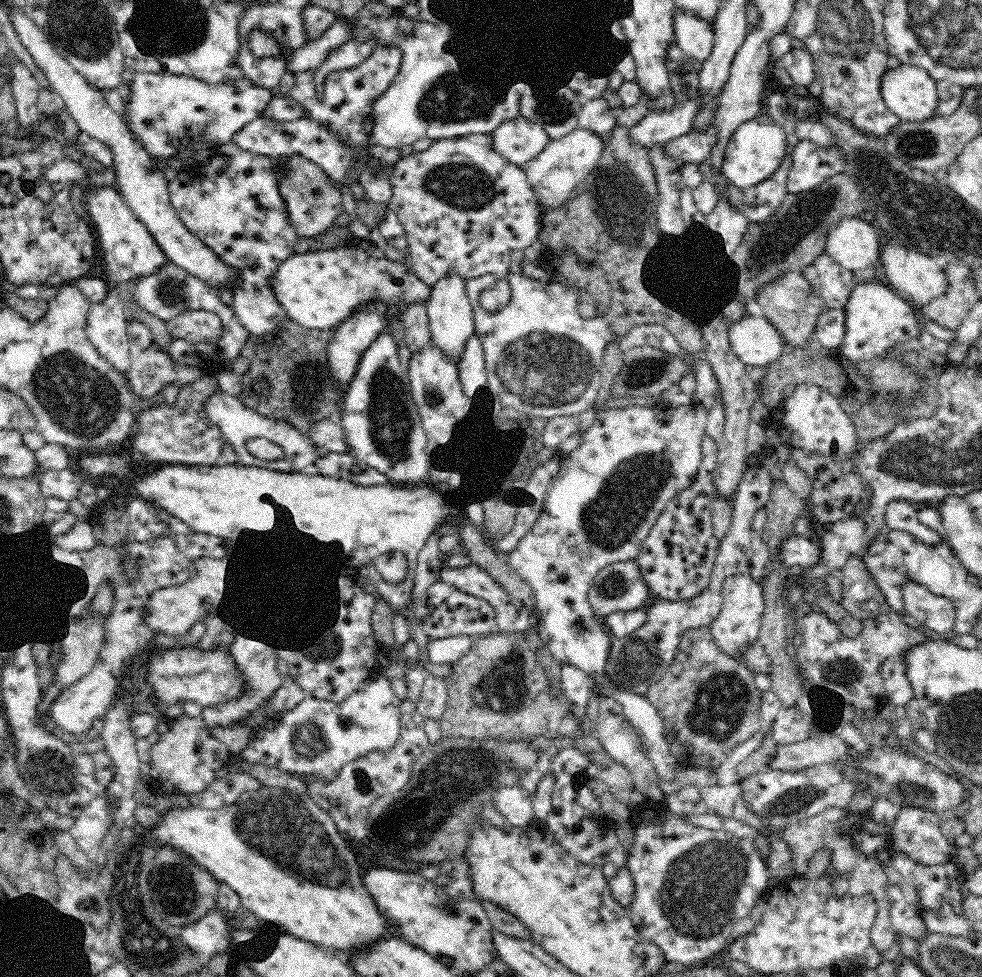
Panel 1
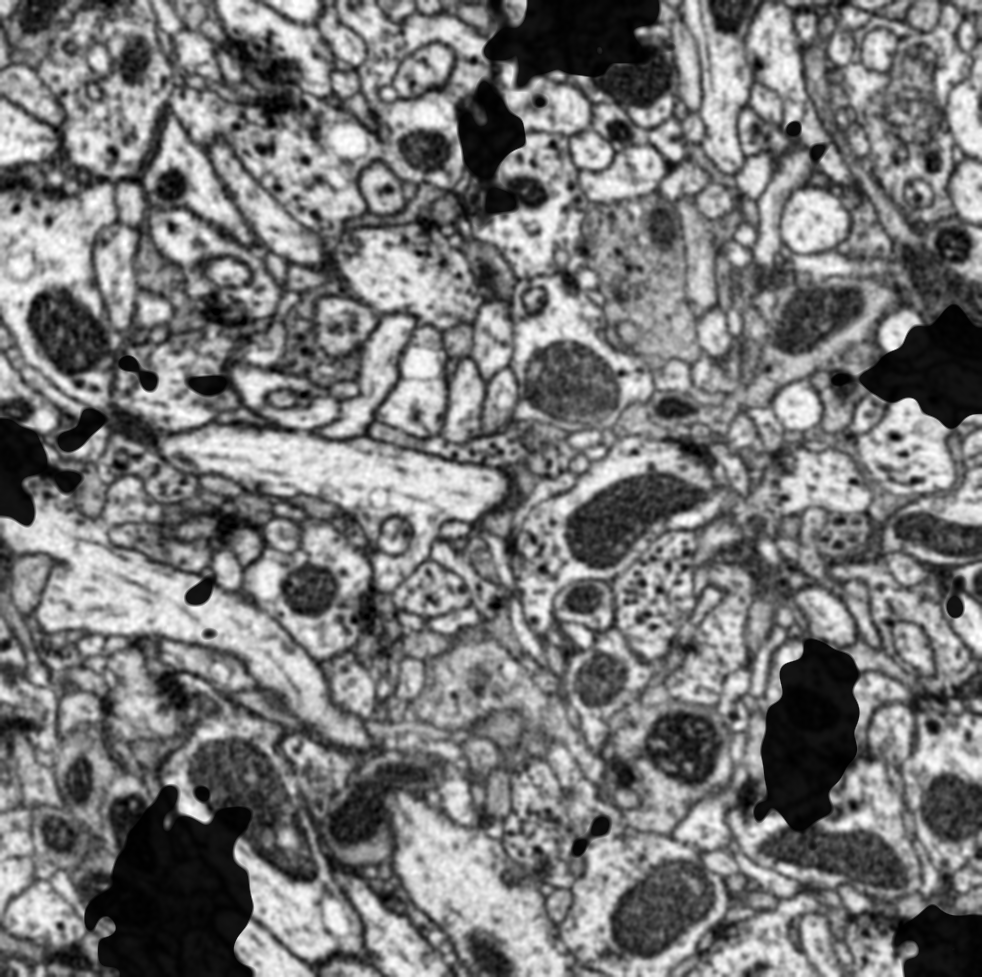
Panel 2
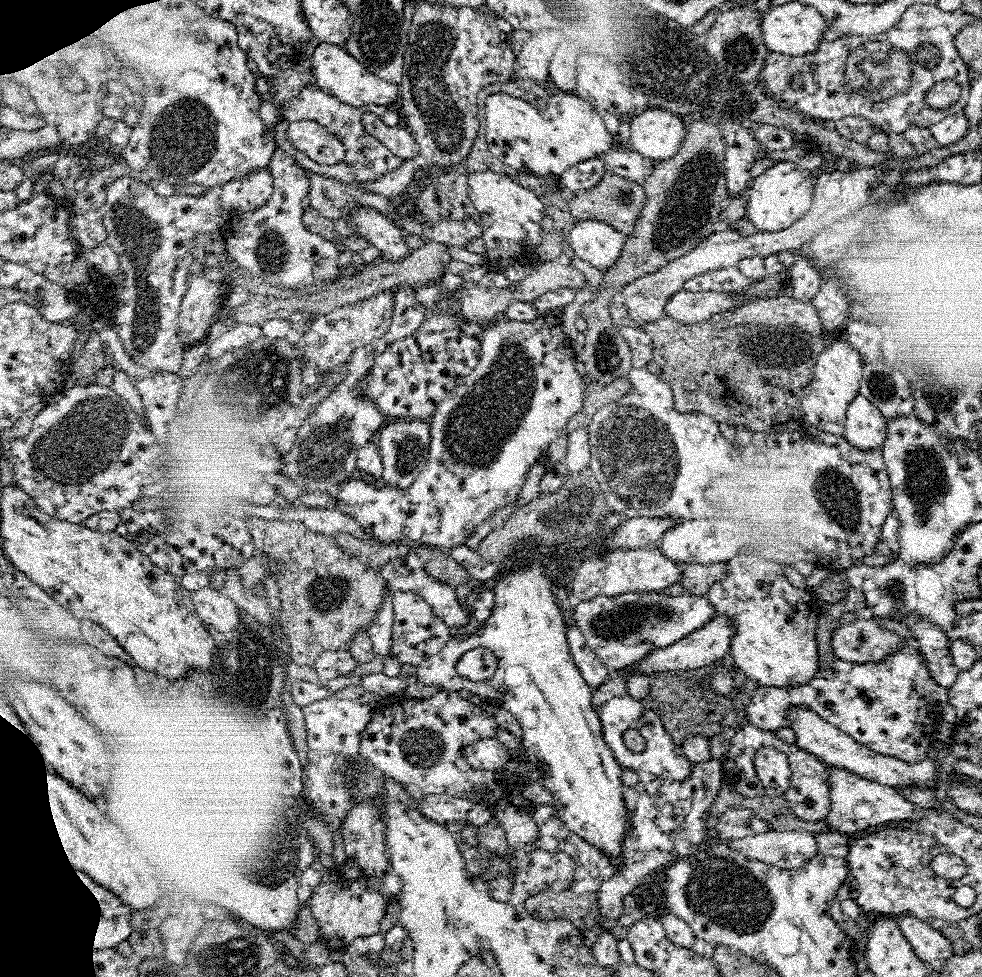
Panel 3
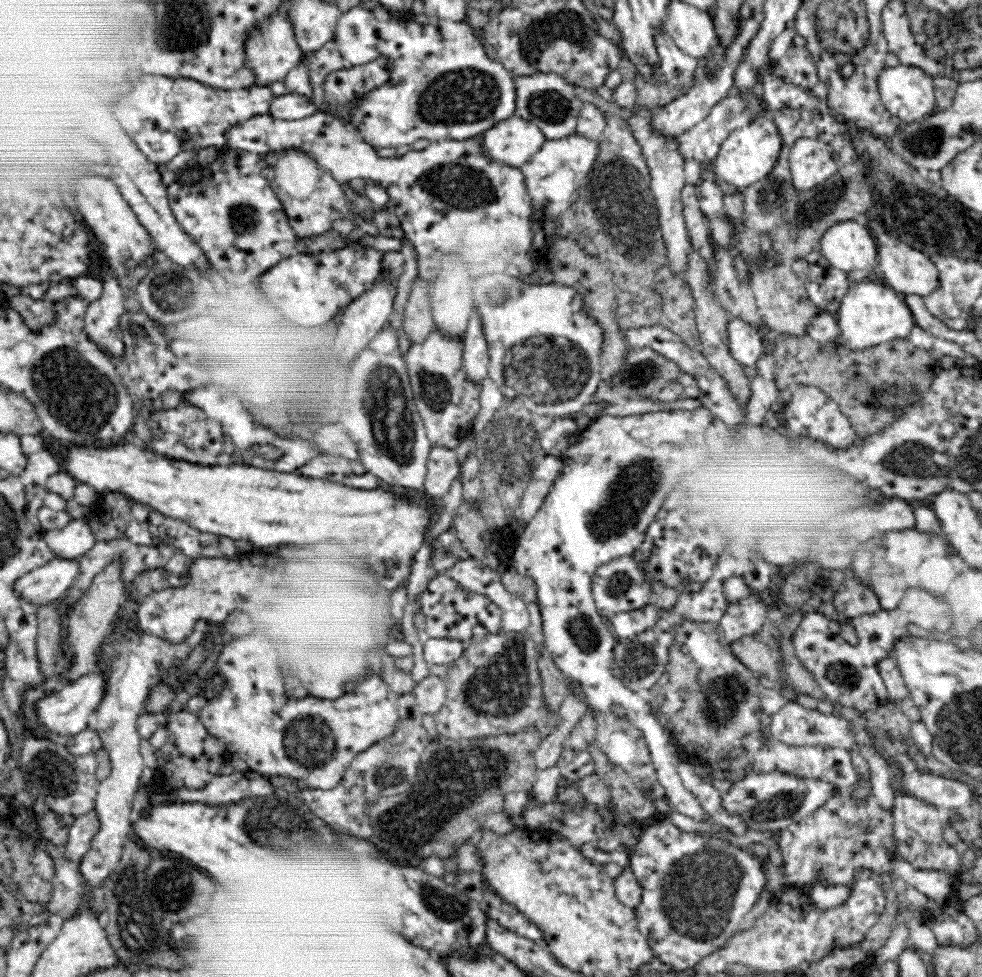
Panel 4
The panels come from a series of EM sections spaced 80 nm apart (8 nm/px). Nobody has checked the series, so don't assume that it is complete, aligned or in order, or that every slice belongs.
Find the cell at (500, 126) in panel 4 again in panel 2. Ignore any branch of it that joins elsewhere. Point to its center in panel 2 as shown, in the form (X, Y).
(589, 151)

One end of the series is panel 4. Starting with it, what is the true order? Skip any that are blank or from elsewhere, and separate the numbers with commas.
4, 1, 3, 2

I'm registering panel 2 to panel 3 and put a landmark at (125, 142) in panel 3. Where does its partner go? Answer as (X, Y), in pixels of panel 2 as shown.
(962, 873)

